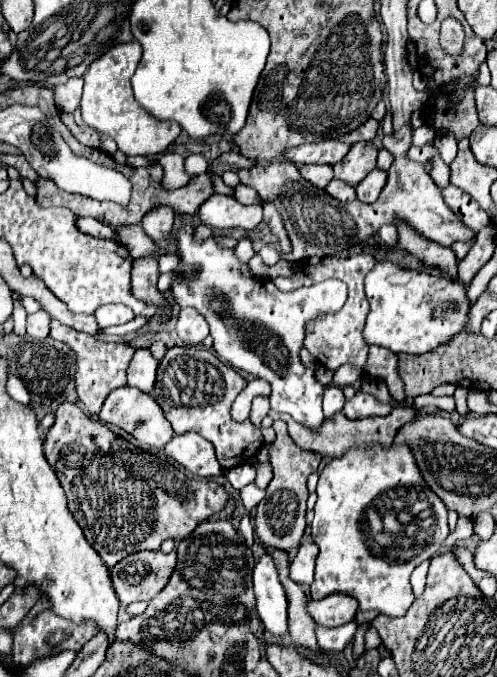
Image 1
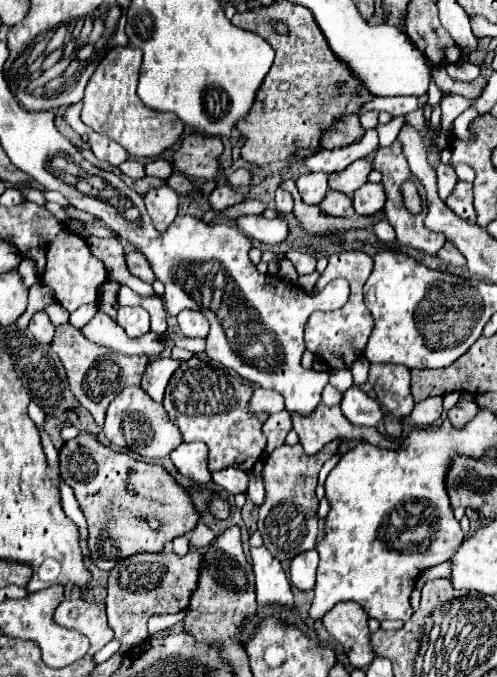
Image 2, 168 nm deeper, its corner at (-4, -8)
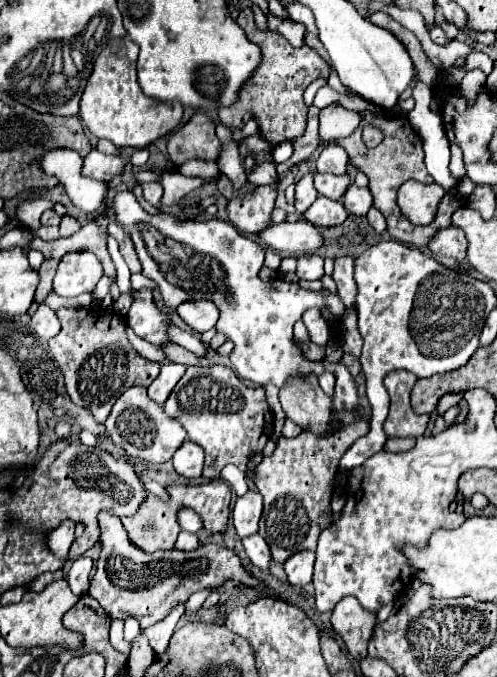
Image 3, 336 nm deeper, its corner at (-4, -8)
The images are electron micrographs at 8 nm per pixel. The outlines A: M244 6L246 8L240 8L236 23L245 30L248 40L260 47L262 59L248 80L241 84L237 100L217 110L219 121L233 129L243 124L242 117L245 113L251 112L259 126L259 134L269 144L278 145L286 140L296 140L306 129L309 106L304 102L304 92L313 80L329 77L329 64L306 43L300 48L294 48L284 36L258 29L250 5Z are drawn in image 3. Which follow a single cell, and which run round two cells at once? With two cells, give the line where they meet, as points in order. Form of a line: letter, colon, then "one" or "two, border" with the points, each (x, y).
A: one

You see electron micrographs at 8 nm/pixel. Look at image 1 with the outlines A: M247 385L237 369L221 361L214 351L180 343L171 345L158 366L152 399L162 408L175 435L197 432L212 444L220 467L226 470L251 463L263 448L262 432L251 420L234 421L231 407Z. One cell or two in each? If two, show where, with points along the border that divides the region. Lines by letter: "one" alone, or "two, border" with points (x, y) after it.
A: one

